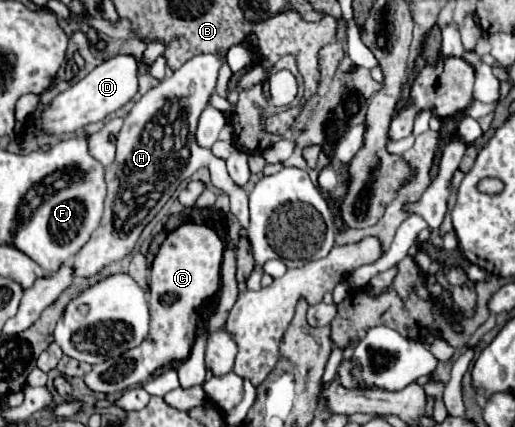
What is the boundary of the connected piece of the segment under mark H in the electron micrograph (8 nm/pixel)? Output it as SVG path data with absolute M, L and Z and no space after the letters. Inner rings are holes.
M199 54L187 60L179 70L175 70L173 76L161 80L159 86L149 90L133 106L119 134L117 158L105 172L107 198L101 226L93 232L91 240L73 258L73 276L91 278L99 274L105 266L121 262L127 254L131 254L143 228L173 196L181 180L187 180L195 170L203 166L207 166L211 172L211 184L229 194L231 212L237 216L239 224L247 228L247 192L229 178L225 160L213 156L207 148L199 148L195 142L197 118L207 106L211 92L215 90L219 68L219 54Z

